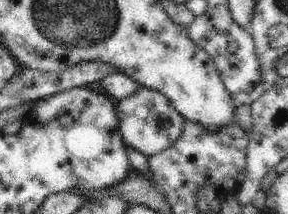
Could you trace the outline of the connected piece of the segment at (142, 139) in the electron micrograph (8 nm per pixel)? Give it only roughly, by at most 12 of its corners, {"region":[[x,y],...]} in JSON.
{"region":[[144,87],[117,102],[125,146],[147,157],[169,149],[184,119]]}

